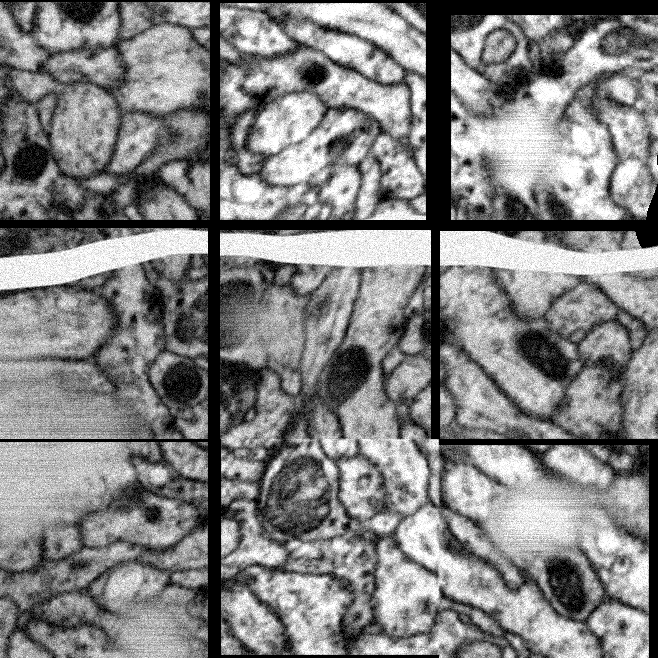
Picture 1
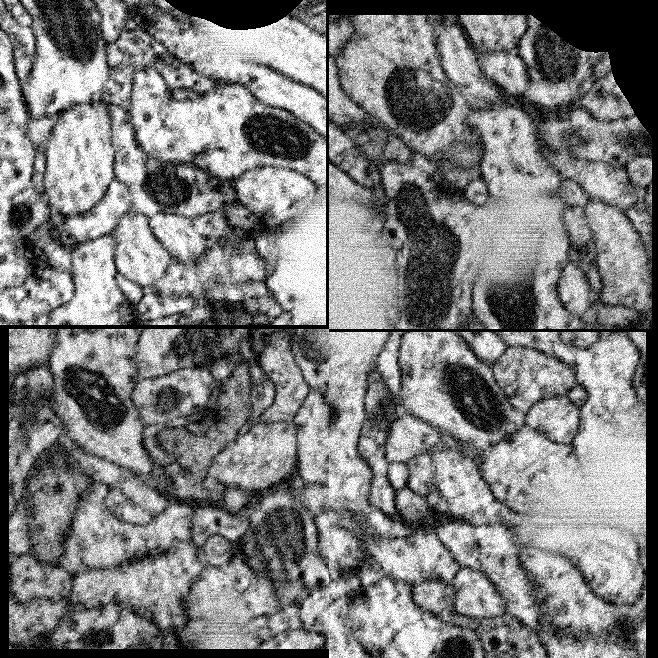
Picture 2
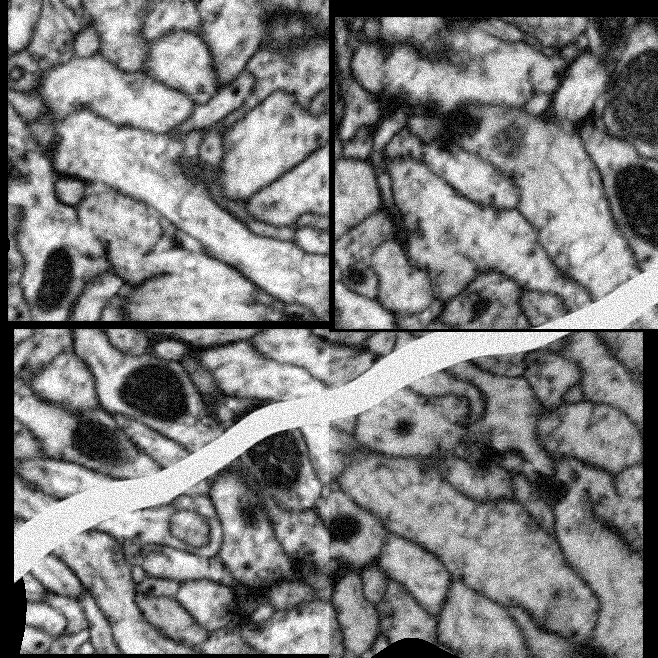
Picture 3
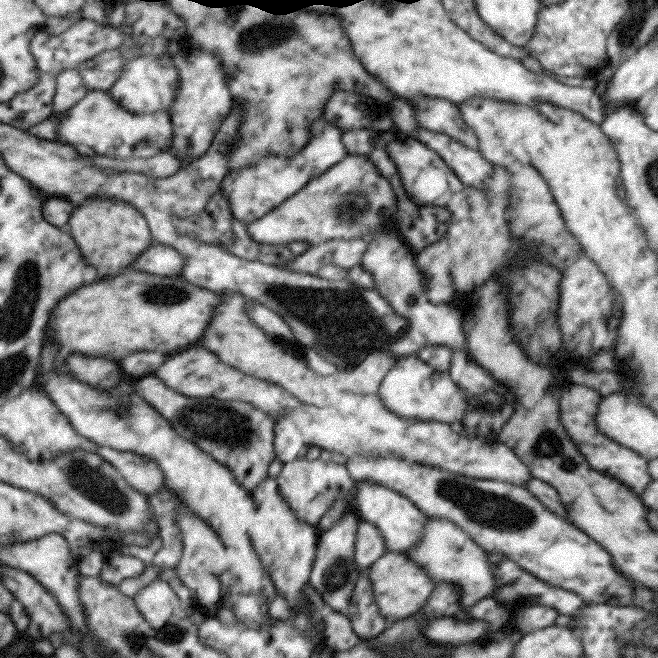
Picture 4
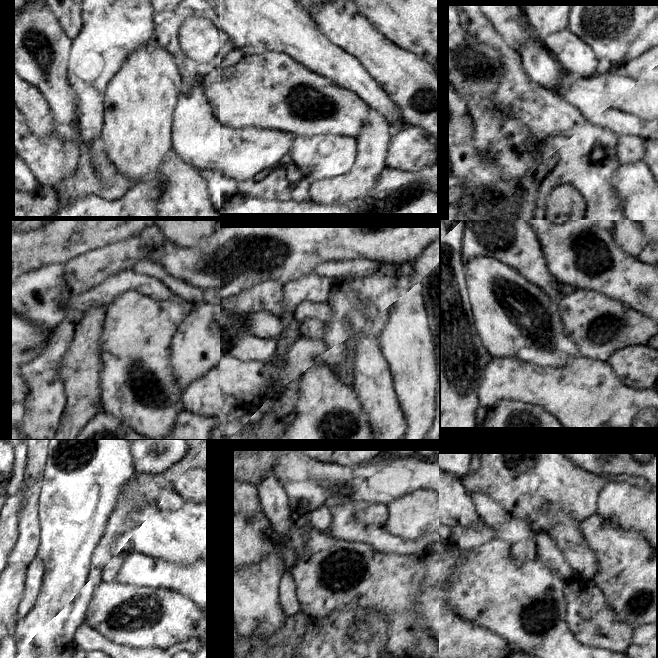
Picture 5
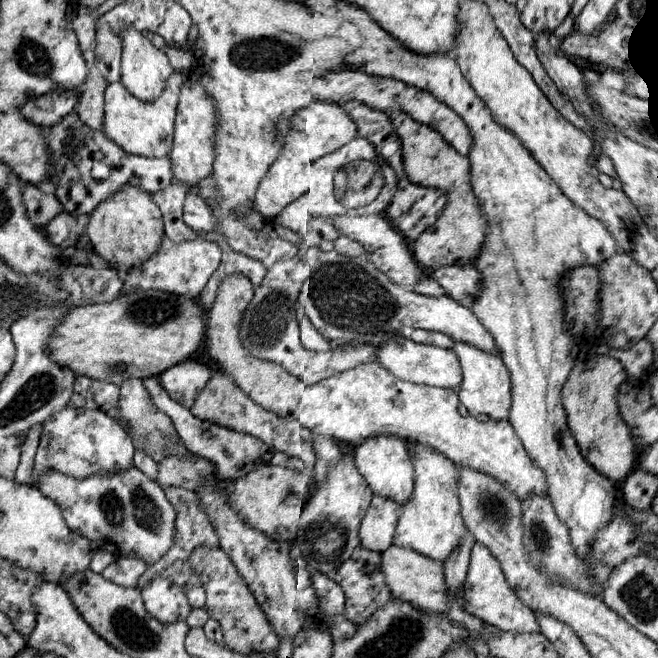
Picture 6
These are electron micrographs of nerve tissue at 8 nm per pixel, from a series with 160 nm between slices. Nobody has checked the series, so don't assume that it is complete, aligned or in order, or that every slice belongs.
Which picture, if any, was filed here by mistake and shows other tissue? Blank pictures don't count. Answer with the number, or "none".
none

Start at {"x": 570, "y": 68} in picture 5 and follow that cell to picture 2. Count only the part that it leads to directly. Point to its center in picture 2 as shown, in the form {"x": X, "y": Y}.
{"x": 506, "y": 69}

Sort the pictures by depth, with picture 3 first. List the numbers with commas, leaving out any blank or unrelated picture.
3, 4, 6, 1, 2, 5

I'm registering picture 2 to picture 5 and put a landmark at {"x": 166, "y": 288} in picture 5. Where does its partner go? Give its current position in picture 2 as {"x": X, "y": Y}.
{"x": 104, "y": 304}

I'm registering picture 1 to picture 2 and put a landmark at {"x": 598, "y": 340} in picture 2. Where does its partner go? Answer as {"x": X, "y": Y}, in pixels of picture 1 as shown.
{"x": 657, "y": 278}

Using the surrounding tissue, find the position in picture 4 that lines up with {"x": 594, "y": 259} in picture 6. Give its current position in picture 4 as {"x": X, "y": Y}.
{"x": 573, "y": 270}

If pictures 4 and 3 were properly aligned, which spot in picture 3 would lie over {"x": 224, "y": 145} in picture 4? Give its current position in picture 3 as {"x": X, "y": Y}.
{"x": 233, "y": 112}

